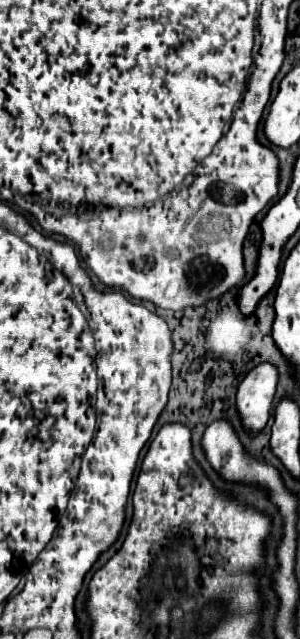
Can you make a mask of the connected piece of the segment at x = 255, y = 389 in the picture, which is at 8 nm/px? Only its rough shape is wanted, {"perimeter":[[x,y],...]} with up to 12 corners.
{"perimeter":[[261,362],[239,384],[237,408],[257,434],[269,420],[279,370]]}

